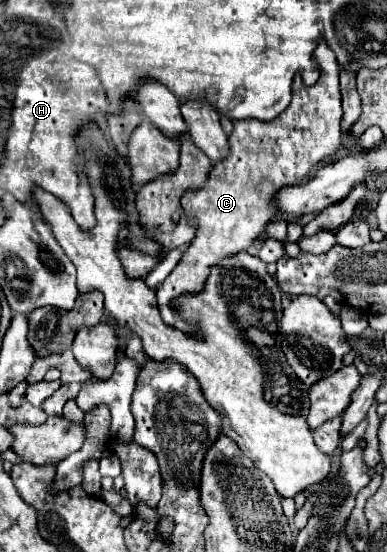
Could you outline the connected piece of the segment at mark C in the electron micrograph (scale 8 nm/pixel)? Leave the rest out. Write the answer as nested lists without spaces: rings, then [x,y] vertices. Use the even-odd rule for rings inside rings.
[[[325,39],[319,41],[315,49],[315,63],[321,69],[321,75],[317,83],[305,85],[301,77],[293,79],[293,99],[289,107],[277,115],[273,121],[259,121],[259,119],[243,119],[243,121],[233,121],[233,133],[229,135],[229,155],[215,163],[209,171],[209,177],[201,189],[191,189],[183,195],[181,205],[189,217],[195,217],[199,221],[197,225],[197,235],[191,241],[189,249],[183,253],[181,261],[177,267],[171,271],[171,275],[157,287],[157,303],[161,317],[167,325],[175,325],[177,329],[189,333],[189,327],[173,315],[171,301],[177,299],[177,295],[183,293],[197,293],[201,291],[209,267],[217,265],[225,255],[233,255],[237,251],[247,251],[251,247],[251,241],[257,239],[263,233],[263,227],[267,221],[277,219],[277,211],[269,209],[269,201],[273,193],[285,185],[299,185],[311,171],[313,165],[317,165],[323,157],[329,157],[331,153],[337,151],[341,143],[341,87],[339,87],[339,63],[335,53],[329,49]]]

